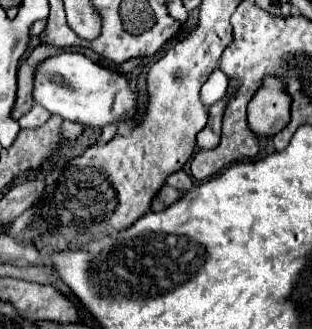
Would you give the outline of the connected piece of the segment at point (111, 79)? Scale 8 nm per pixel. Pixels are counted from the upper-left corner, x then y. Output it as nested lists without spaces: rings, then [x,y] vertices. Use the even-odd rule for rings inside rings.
[[[61,53],[43,61],[35,69],[35,103],[43,105],[55,115],[67,121],[79,123],[91,129],[103,129],[105,125],[127,121],[137,111],[137,89],[133,89],[127,77],[119,71],[101,67],[81,53]],[[125,91],[125,113],[111,113],[117,95]]]

